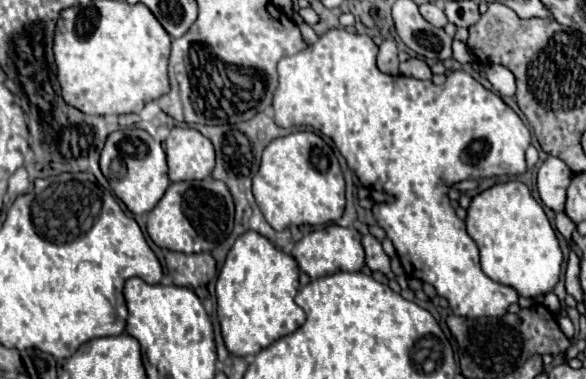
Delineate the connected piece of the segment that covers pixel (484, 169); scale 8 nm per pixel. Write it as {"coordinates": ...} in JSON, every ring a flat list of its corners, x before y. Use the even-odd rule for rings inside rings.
{"coordinates":[[328,30,310,48,282,58,278,62,280,84,272,102,274,120,282,128,312,126,316,132,332,138,362,186,396,196,392,204,376,204,372,212,392,240,408,276,432,284,438,296,446,298,458,316,500,318,508,312,510,304,518,302,520,294,512,286,494,282,482,272,478,248,466,234,464,220,456,218,454,210,450,210,446,192,450,184,466,178,524,174,524,152,530,146,530,130,498,94,486,90,462,70,452,72,442,86,434,86,430,80,382,74,376,68,376,54,378,46,370,36]]}

